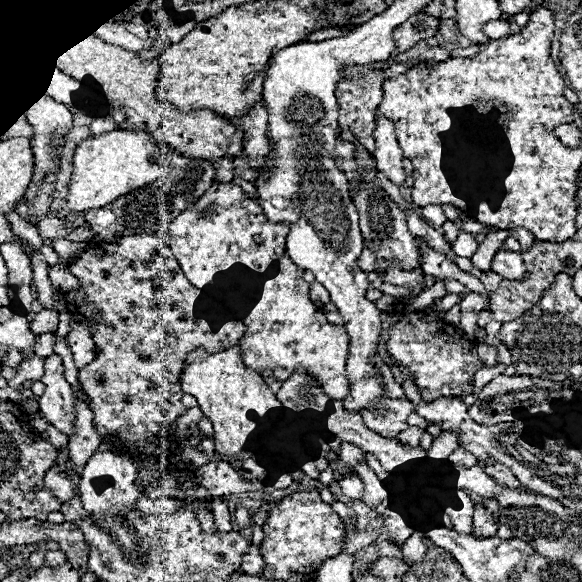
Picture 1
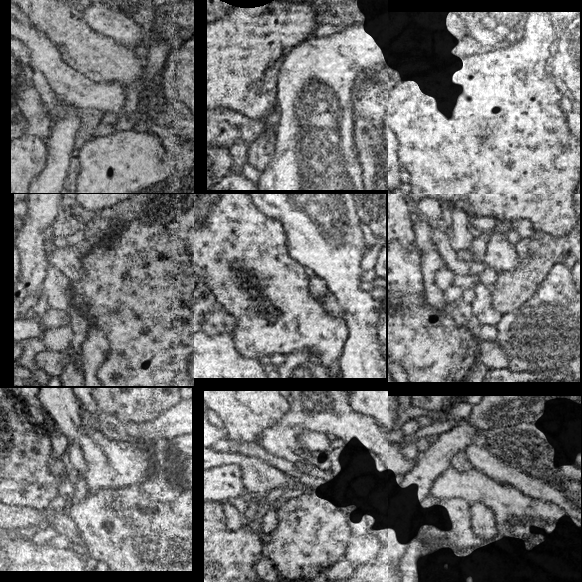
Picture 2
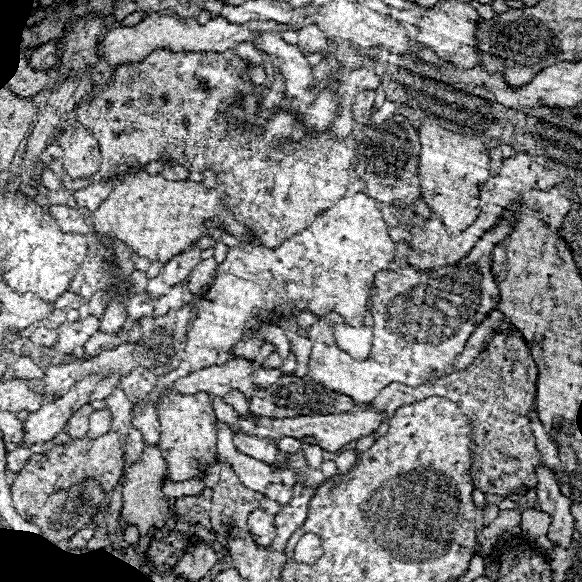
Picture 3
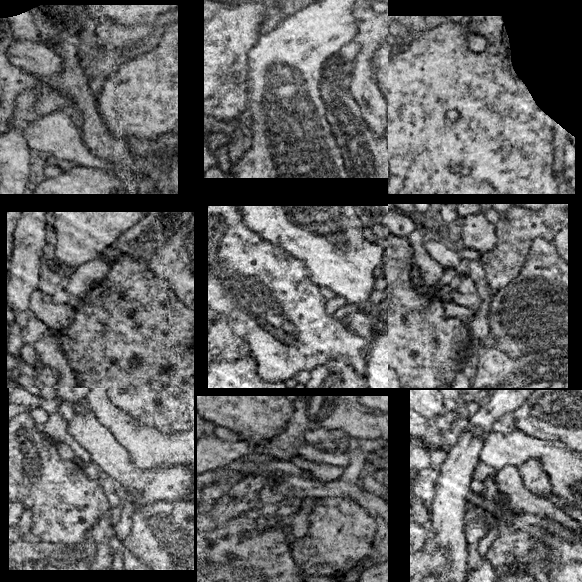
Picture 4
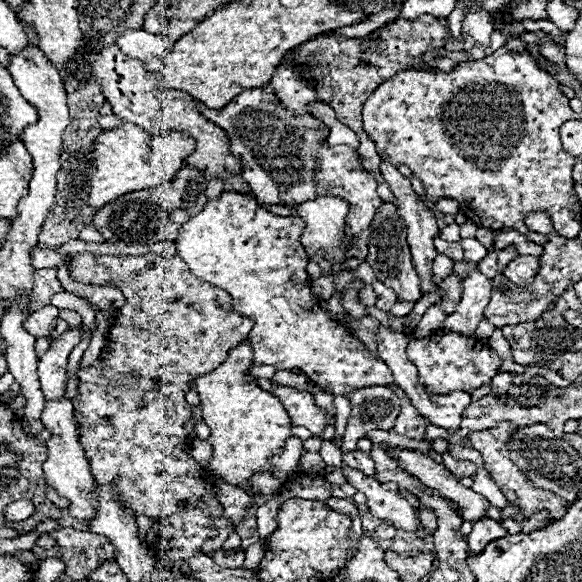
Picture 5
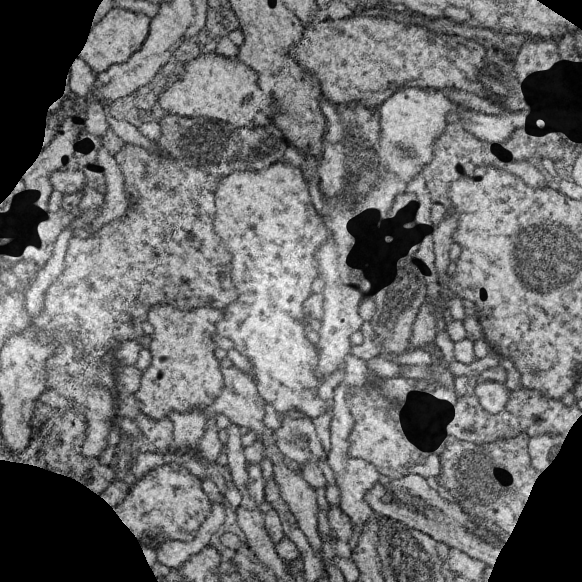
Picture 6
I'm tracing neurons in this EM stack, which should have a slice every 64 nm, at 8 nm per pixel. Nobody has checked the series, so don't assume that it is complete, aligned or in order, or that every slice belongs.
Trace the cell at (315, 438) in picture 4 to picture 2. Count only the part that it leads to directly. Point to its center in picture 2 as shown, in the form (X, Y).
(313, 443)

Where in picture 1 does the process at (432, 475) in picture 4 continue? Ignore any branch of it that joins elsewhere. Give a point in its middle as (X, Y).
(376, 491)

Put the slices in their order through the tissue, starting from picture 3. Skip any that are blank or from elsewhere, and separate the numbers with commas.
3, 5, 6, 1, 2, 4

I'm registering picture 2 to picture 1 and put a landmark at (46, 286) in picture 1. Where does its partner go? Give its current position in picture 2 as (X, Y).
(60, 283)

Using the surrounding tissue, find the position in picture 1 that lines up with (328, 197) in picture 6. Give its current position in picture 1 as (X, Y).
(271, 192)

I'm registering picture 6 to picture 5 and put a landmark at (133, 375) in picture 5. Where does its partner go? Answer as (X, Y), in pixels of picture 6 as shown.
(113, 275)

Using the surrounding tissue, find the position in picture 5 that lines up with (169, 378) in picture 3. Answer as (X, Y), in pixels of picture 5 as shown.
(402, 392)

